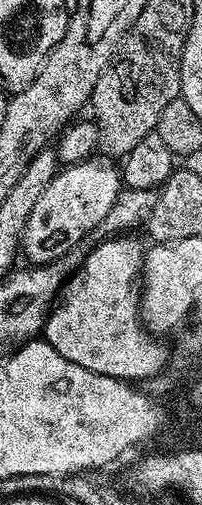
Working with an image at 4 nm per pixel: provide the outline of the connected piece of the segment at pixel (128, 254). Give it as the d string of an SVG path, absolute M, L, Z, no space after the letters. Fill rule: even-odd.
M114 236L114 237L111 237L109 239L100 241L97 244L98 247L89 256L87 254L84 257L84 260L82 261L79 269L77 269L77 270L74 271L74 274L72 275L72 277L70 277L67 285L64 287L64 290L63 290L63 299L60 301L60 304L56 305L53 308L53 310L50 311L49 321L45 323L45 329L43 331L43 338L44 338L44 341L47 341L47 342L49 342L51 344L51 348L55 348L59 352L59 356L63 356L67 360L71 360L71 364L79 364L79 368L87 368L91 372L99 372L103 376L111 376L112 378L119 378L119 379L122 379L122 380L134 380L133 378L135 378L135 380L142 380L144 378L149 378L149 377L157 374L158 371L160 371L160 369L162 367L162 363L163 363L163 355L161 356L161 350L160 350L160 348L157 347L156 344L152 342L152 341L154 341L154 339L152 337L150 337L150 335L146 331L146 327L143 325L142 312L139 309L139 278L138 278L138 274L142 271L143 250L142 250L142 248L140 249L139 247L137 247L136 244L133 243L132 240L129 239L129 238L132 238L132 237L129 237L129 236ZM124 258L125 258L126 264L129 265L130 272L133 273L133 274L135 274L135 275L133 275L133 274L125 274L124 268L121 267L121 266L117 266L117 265L120 264L121 261L124 260Z

